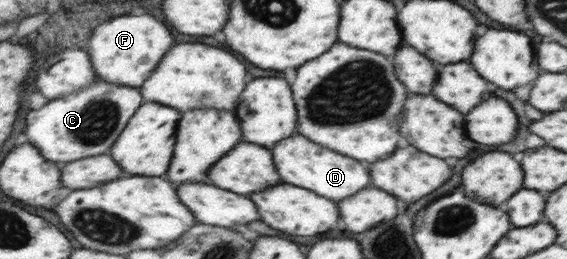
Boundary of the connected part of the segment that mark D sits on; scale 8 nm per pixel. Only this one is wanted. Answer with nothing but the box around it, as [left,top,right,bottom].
[272,136,371,200]

